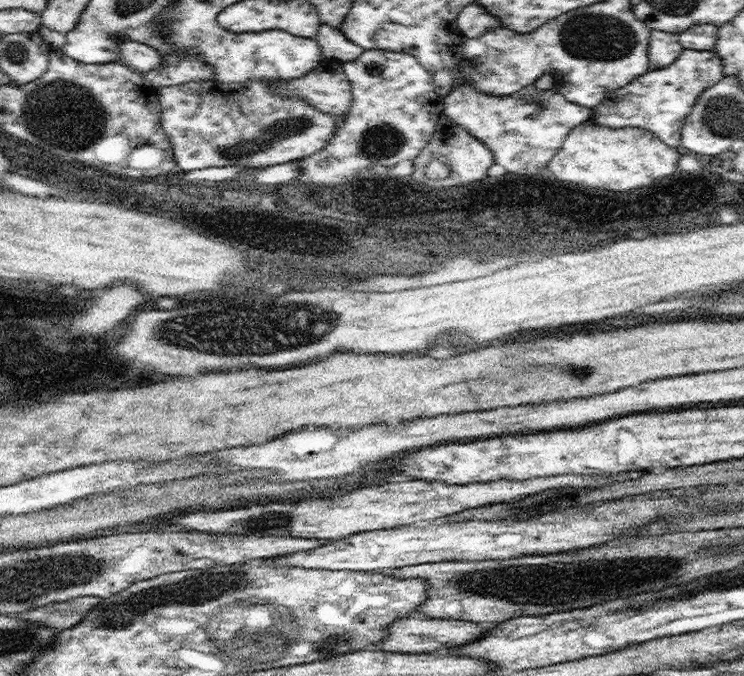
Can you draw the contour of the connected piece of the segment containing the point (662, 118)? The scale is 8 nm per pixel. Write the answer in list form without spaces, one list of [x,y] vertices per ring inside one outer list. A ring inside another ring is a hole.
[[[683,49],[680,56],[666,68],[650,69],[618,90],[608,91],[602,102],[592,108],[590,120],[610,128],[638,127],[653,132],[664,144],[677,148],[681,144],[681,130],[701,92],[724,78],[722,59],[714,51]]]

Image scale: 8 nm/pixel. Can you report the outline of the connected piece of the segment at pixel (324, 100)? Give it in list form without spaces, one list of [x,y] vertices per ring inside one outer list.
[[[323,61],[312,72],[300,78],[280,81],[279,83],[271,81],[270,85],[273,94],[279,94],[283,98],[301,96],[303,100],[316,110],[331,114],[340,120],[349,113],[350,107],[352,106],[353,94],[350,81],[342,70],[342,63],[336,61]]]

